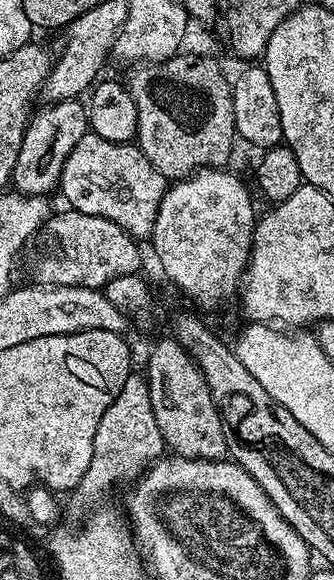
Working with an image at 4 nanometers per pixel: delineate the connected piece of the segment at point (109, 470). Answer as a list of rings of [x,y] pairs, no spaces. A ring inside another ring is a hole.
[[[144,374],[128,376],[122,390],[118,390],[118,398],[106,406],[106,414],[102,414],[98,430],[94,430],[94,454],[90,458],[90,466],[86,466],[86,474],[82,474],[80,484],[74,490],[74,496],[84,504],[92,504],[115,484],[124,484],[127,480],[132,482],[143,476],[144,469],[165,452],[162,430],[158,430],[154,406],[150,406],[148,377]]]

